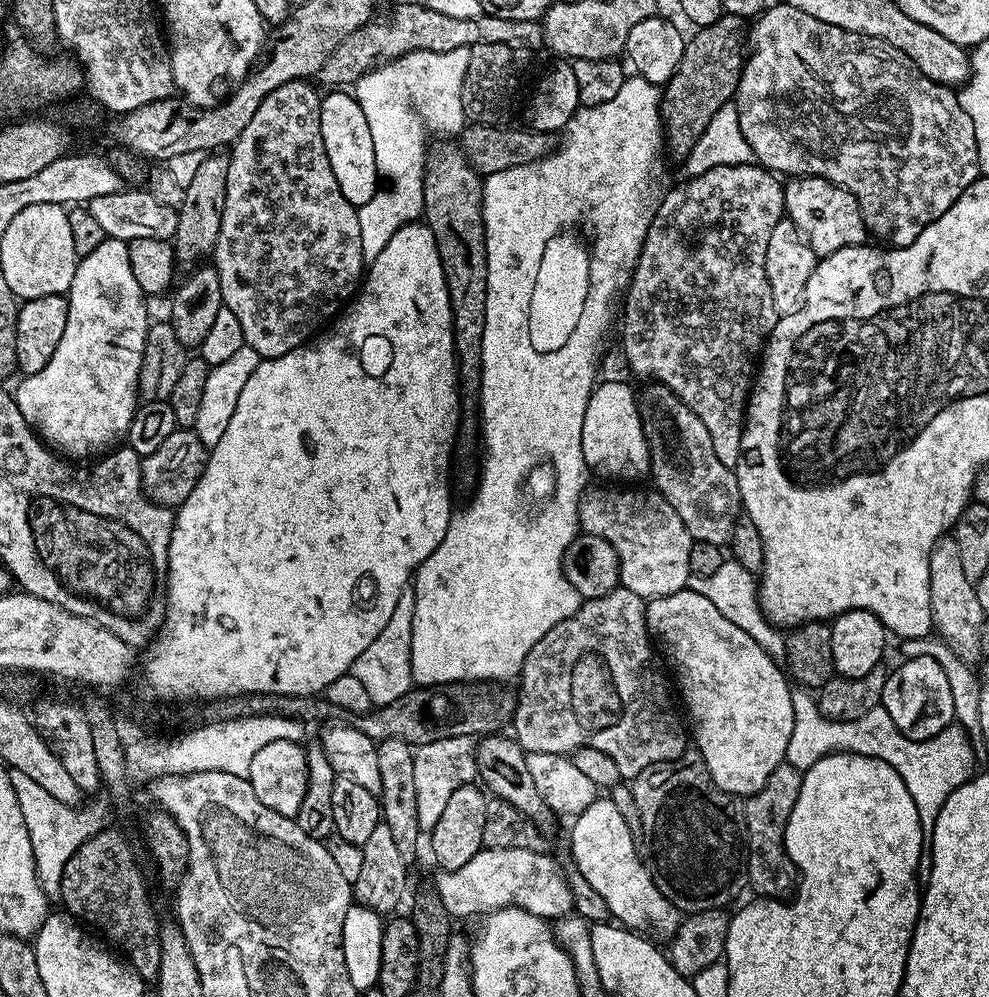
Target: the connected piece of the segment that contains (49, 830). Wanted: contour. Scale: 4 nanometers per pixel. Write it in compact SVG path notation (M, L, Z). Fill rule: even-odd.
M12 772L12 785L14 794L18 794L18 806L22 806L22 818L26 818L26 830L30 830L30 846L34 846L34 858L36 859L36 873L40 879L40 885L44 887L44 893L50 898L59 897L60 883L62 882L62 870L66 862L95 832L101 831L100 812L96 808L84 808L85 806L71 808L58 798L42 790L34 778L26 778L26 774Z

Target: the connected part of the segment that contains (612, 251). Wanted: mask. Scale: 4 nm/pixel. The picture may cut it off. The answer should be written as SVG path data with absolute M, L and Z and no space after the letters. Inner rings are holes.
M635 74L625 79L622 90L618 90L610 102L602 106L579 107L572 115L572 121L563 129L558 147L549 156L526 166L514 166L514 170L498 170L482 180L482 218L484 219L484 241L486 242L486 330L482 330L482 366L480 367L480 431L484 465L480 468L480 485L472 496L468 508L457 507L446 530L446 538L416 569L414 587L414 616L410 638L410 666L412 678L417 685L458 684L461 682L512 682L520 675L526 654L558 622L570 618L582 603L578 590L570 586L564 577L564 551L581 531L580 502L586 491L585 485L576 484L582 473L582 418L586 418L586 402L598 383L596 363L604 348L604 339L612 328L612 303L621 295L622 289L631 281L636 268L636 259L644 245L652 219L664 199L664 160L660 148L665 147L664 133L660 123L660 93L655 84Z

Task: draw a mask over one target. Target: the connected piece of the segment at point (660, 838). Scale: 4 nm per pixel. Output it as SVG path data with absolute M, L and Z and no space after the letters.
M685 750L670 762L646 766L642 774L631 777L630 785L642 818L642 852L658 890L682 914L727 909L728 903L748 884L748 837L744 835L744 813L734 797L723 792L714 778L710 778L710 770L706 770L706 762L699 750Z

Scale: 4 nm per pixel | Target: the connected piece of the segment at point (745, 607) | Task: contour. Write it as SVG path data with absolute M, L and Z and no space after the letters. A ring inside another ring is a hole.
M726 558L722 562L722 566L718 566L718 570L714 570L714 574L689 576L687 588L692 592L702 594L702 598L707 598L728 621L734 622L734 626L738 626L738 630L746 630L746 634L750 634L750 638L754 638L754 642L758 642L758 646L762 646L771 656L783 657L785 633L776 625L771 624L760 611L758 580L754 573L746 570L746 566L738 566L736 560Z

